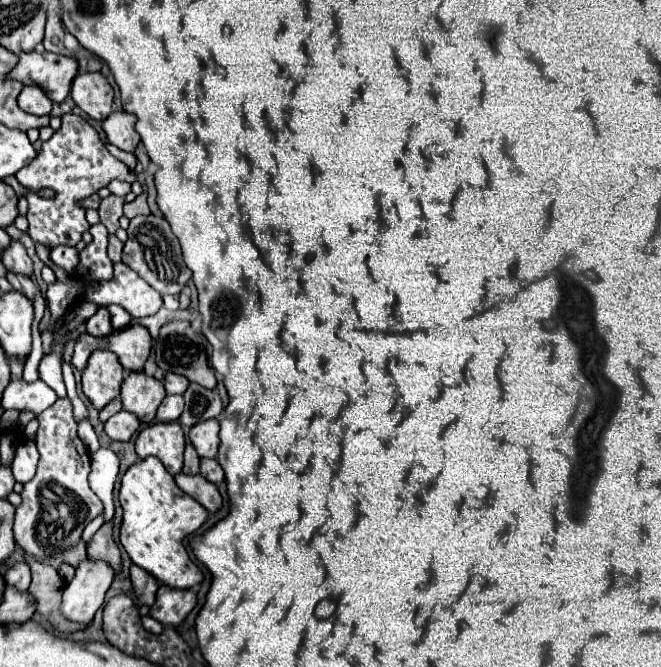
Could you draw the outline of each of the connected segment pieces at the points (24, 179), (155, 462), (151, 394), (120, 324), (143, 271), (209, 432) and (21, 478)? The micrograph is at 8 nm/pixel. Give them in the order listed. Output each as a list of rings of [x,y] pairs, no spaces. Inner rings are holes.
[[[64,114],[62,126],[64,132],[60,130],[48,142],[44,142],[42,152],[16,174],[18,182],[22,186],[28,186],[28,234],[34,242],[42,242],[50,248],[56,248],[60,244],[76,246],[82,240],[82,234],[90,228],[86,210],[80,206],[80,200],[92,196],[100,188],[108,186],[112,180],[126,180],[130,184],[136,182],[136,174],[132,174],[126,164],[116,160],[106,150],[98,132],[82,116]],[[40,188],[54,190],[54,198],[38,196]]]
[[[158,458],[138,460],[126,470],[120,486],[120,504],[124,510],[120,544],[136,566],[150,572],[160,584],[178,590],[186,590],[202,582],[204,574],[190,560],[184,548],[184,538],[208,520],[208,510],[176,486],[174,476]]]
[[[128,372],[122,388],[122,408],[136,414],[140,422],[150,424],[156,416],[156,408],[166,396],[164,384],[152,376],[146,376],[144,372]]]
[[[108,306],[108,312],[110,312],[110,316],[112,316],[112,326],[116,328],[116,330],[122,330],[122,328],[126,328],[128,324],[130,324],[130,320],[132,320],[132,316],[124,310],[124,308],[120,308],[120,306]]]
[[[136,216],[130,220],[128,226],[128,242],[124,246],[122,262],[138,272],[152,288],[160,294],[180,294],[180,290],[192,278],[192,272],[182,260],[178,238],[172,234],[170,224],[158,216]]]
[[[208,420],[200,422],[194,428],[190,428],[190,440],[200,454],[200,458],[216,458],[218,448],[220,448],[220,438],[218,438],[220,424],[218,420]]]
[[[28,440],[18,446],[16,458],[12,464],[12,474],[14,474],[16,482],[26,484],[28,480],[32,480],[36,474],[36,466],[38,466],[38,450],[36,450],[36,444],[32,440]]]

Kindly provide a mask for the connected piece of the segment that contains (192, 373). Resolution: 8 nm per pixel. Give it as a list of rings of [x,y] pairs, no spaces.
[[[178,320],[178,322],[168,322],[160,328],[160,336],[156,342],[156,364],[164,372],[174,372],[180,376],[186,376],[190,382],[196,382],[204,388],[216,388],[216,376],[214,370],[208,364],[208,354],[206,354],[206,338],[202,332],[194,332],[190,322]]]

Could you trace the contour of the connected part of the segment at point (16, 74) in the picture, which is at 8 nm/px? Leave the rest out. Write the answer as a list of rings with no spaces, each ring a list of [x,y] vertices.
[[[50,52],[20,54],[20,62],[10,72],[14,80],[42,86],[52,102],[62,102],[70,94],[70,84],[78,74],[78,62],[70,56]]]

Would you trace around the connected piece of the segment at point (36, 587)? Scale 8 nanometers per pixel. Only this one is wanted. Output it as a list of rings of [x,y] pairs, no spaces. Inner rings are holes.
[[[26,556],[26,562],[32,568],[32,582],[30,582],[28,592],[36,598],[38,612],[62,634],[70,634],[70,632],[88,628],[88,624],[68,622],[68,618],[62,616],[62,612],[60,612],[60,596],[62,596],[64,580],[58,574],[58,570],[52,568],[48,562],[32,560],[30,556]]]

